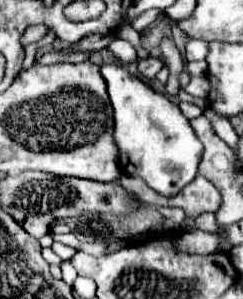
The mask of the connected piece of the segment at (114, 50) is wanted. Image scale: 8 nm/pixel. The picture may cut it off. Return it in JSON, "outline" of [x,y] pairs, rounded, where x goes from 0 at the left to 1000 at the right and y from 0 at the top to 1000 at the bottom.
{"outline":[[[465,127],[465,140],[449,140],[440,167],[506,214],[539,214],[564,201],[564,174],[556,161],[523,140],[523,134],[498,134],[498,127]]]}

